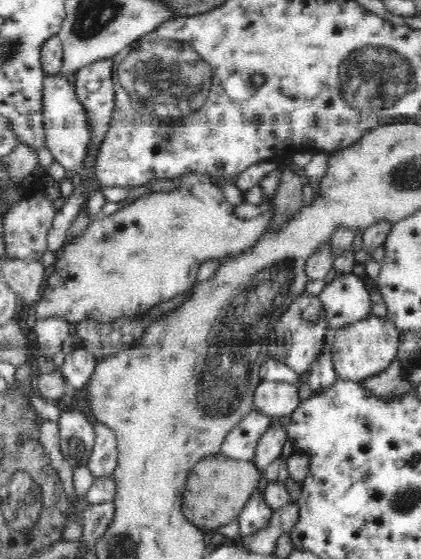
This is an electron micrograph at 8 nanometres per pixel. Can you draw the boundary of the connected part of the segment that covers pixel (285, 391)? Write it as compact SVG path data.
M262 379L255 388L253 404L256 411L270 417L290 417L301 401L296 385Z

